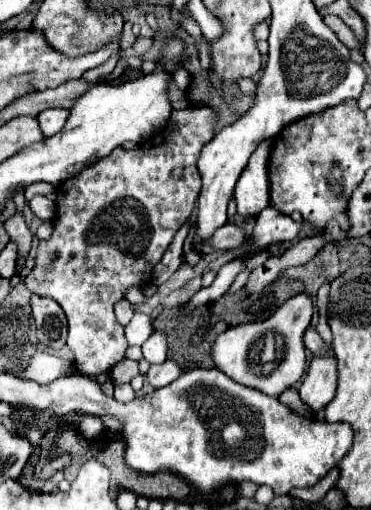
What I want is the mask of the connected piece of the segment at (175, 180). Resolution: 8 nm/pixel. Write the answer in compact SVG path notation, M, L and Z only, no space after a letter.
M210 106L174 110L168 126L142 142L136 150L116 148L108 158L84 168L80 174L58 186L58 210L52 224L54 232L48 240L40 240L36 264L24 282L30 292L48 296L66 310L70 328L68 346L76 356L74 364L80 374L100 376L124 360L128 344L124 328L116 320L114 304L124 300L126 290L132 286L144 288L152 282L154 266L162 260L180 226L190 218L202 190L202 178L196 162L202 146L214 136L214 122L216 110Z

